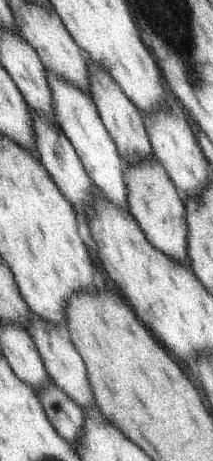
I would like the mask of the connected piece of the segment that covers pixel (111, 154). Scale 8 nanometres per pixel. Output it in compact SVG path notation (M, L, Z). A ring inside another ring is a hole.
M47 73L47 81L51 87L53 97L53 113L57 117L58 127L69 139L89 179L94 184L98 193L103 195L109 203L129 213L127 207L127 185L125 185L125 164L116 149L113 139L103 126L97 107L90 95L85 91L79 91L77 87L71 87L71 83L63 81L61 77Z

